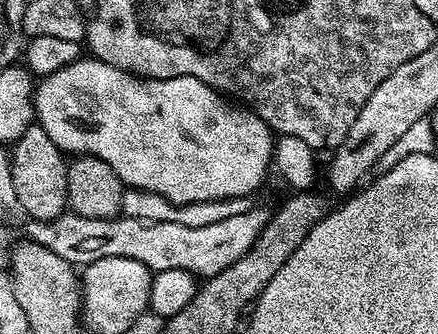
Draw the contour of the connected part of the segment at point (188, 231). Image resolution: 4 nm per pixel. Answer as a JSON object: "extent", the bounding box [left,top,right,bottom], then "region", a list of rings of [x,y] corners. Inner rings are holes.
{"extent":[28,208,270,280],"region":[[[250,208],[242,214],[227,216],[215,224],[188,226],[174,222],[150,222],[146,218],[88,218],[72,212],[60,214],[50,222],[30,221],[28,241],[39,244],[67,260],[75,268],[90,266],[95,260],[111,256],[123,256],[127,260],[139,260],[150,272],[167,272],[167,268],[179,268],[204,280],[223,272],[235,260],[242,258],[255,244],[259,232],[267,224],[270,211]]]}

